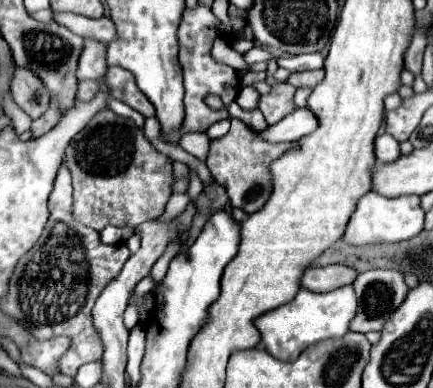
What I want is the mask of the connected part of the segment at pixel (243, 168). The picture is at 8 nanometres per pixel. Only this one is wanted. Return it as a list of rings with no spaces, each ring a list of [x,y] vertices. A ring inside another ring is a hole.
[[[232,119],[230,131],[220,139],[210,141],[206,165],[212,177],[226,187],[230,205],[246,211],[246,215],[252,215],[260,211],[260,207],[264,207],[268,195],[272,193],[272,175],[268,171],[270,163],[292,147],[296,147],[296,143],[268,143],[266,139],[260,139],[260,133],[252,131],[246,123],[242,123],[240,119]]]

